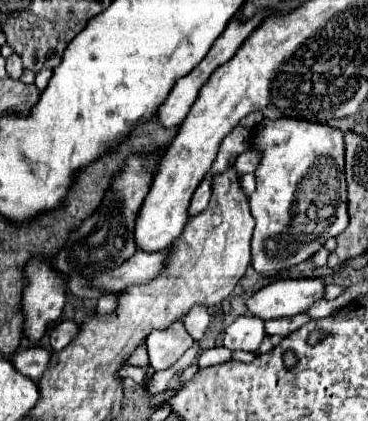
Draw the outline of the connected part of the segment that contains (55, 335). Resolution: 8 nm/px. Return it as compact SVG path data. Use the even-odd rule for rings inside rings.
M62 320L50 332L50 344L58 352L58 350L66 348L76 334L78 334L78 324L74 320Z

